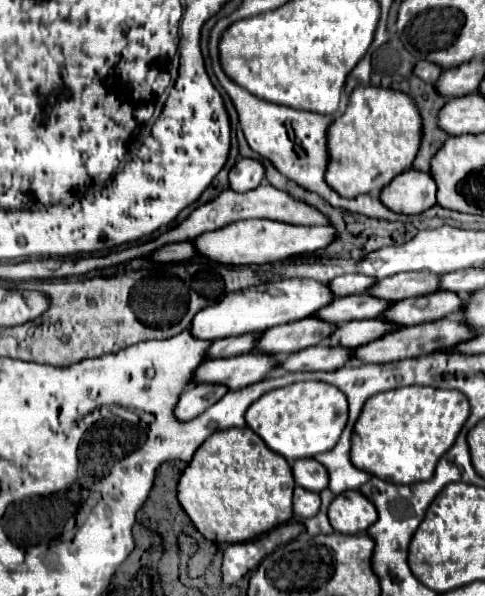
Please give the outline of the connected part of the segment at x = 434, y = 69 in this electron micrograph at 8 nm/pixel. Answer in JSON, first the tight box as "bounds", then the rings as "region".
{"bounds":[414,62,442,84],"region":[[[418,62],[416,68],[414,68],[414,74],[418,78],[422,78],[424,82],[434,84],[434,82],[438,82],[438,76],[442,74],[442,68],[438,64],[432,64],[432,62]]]}

